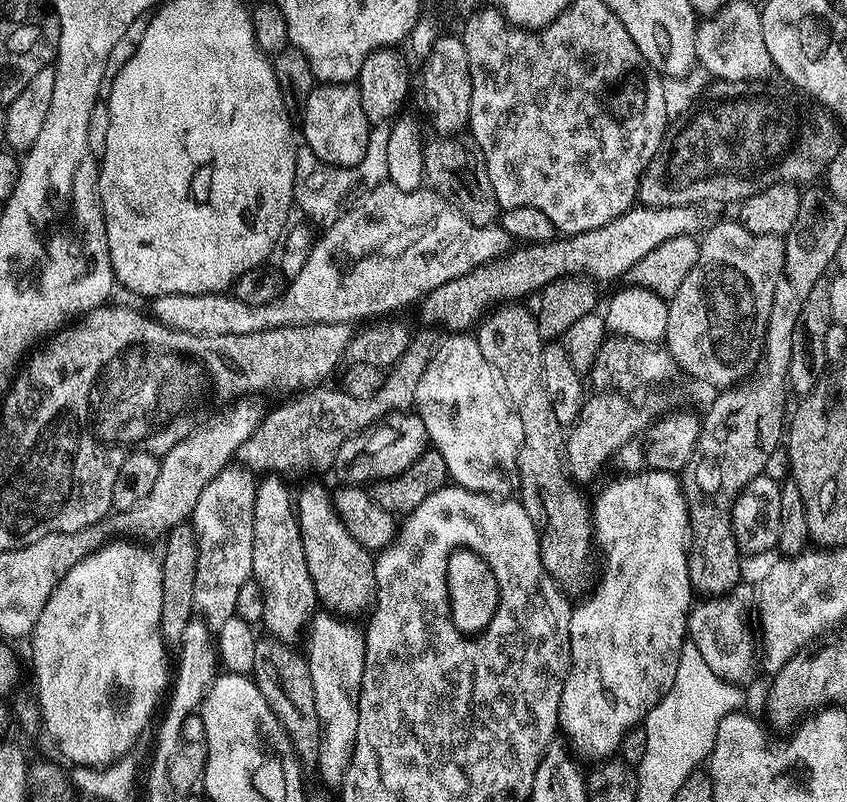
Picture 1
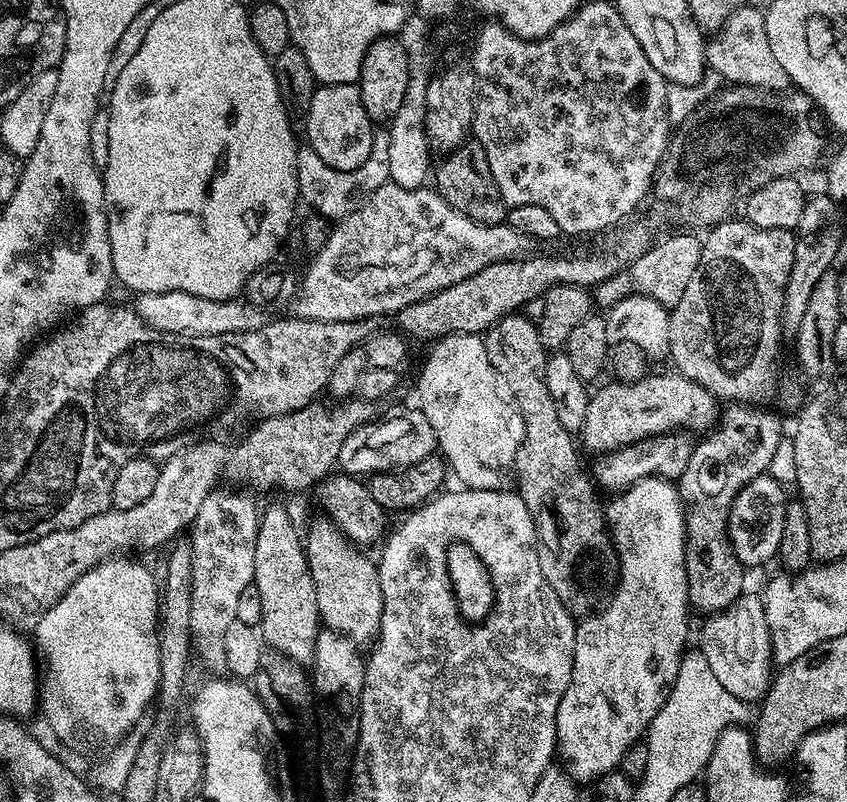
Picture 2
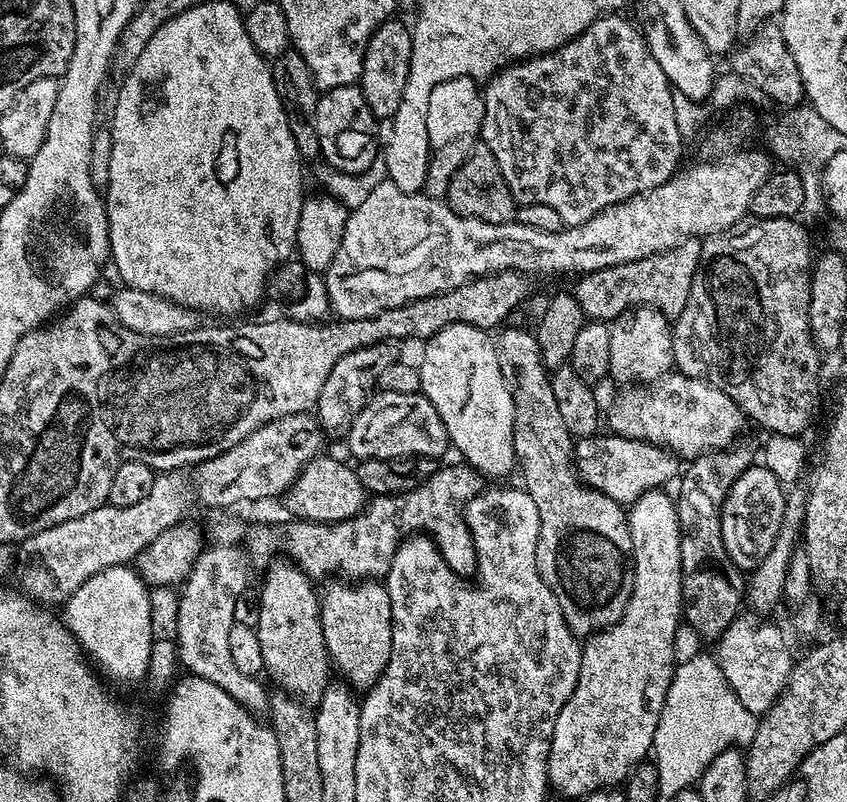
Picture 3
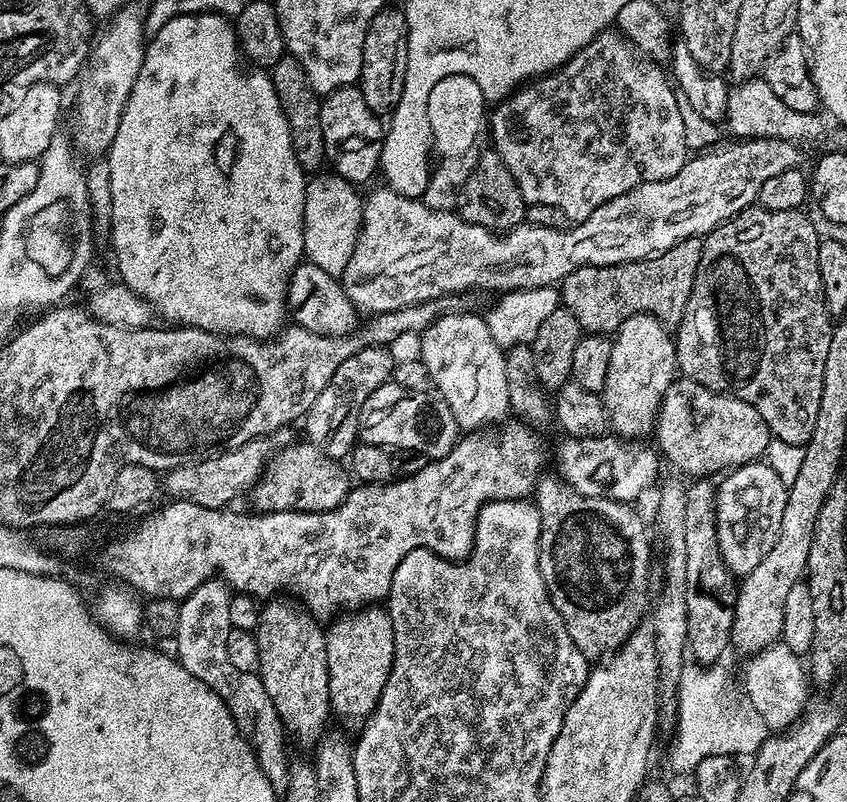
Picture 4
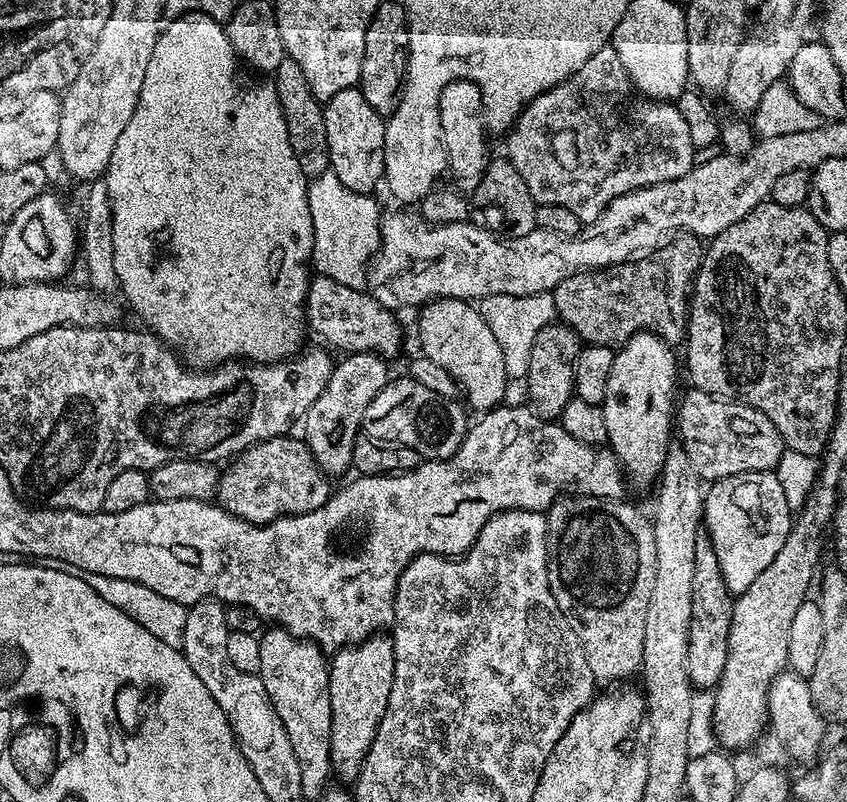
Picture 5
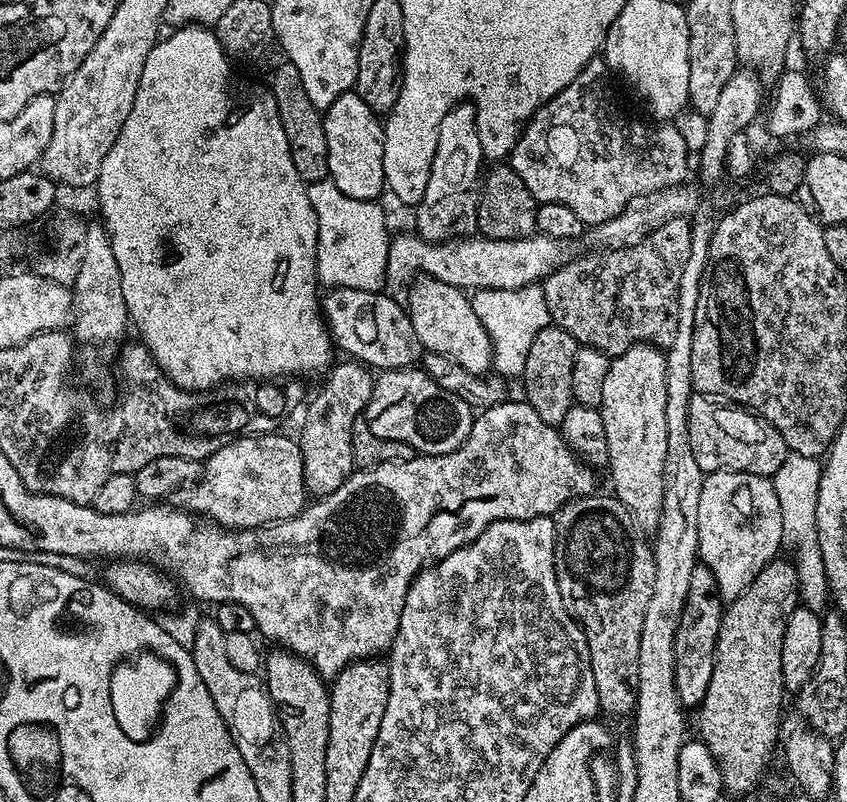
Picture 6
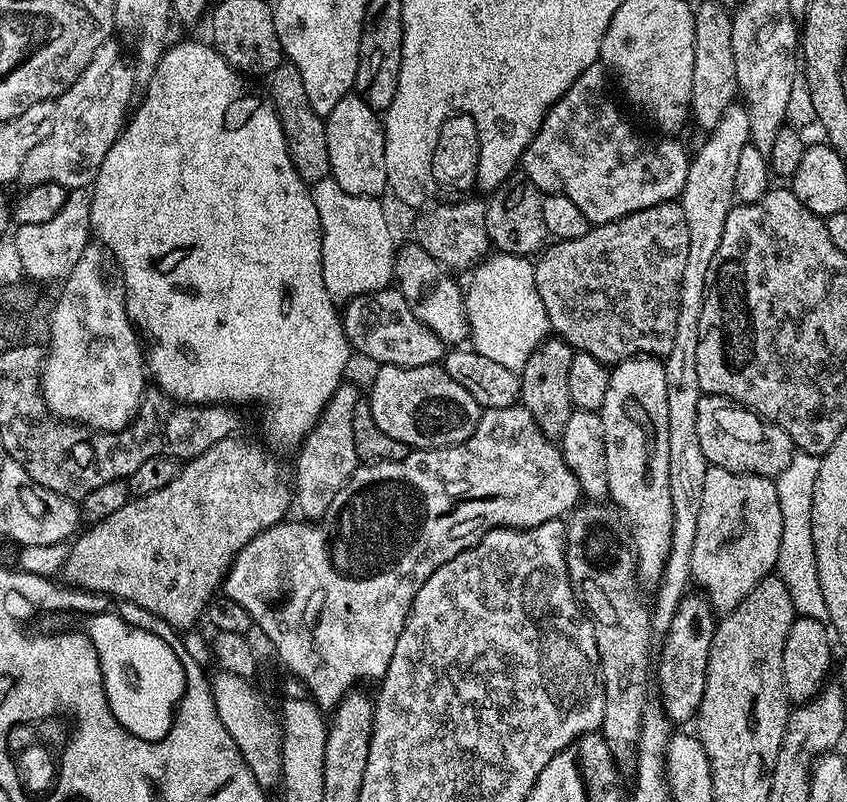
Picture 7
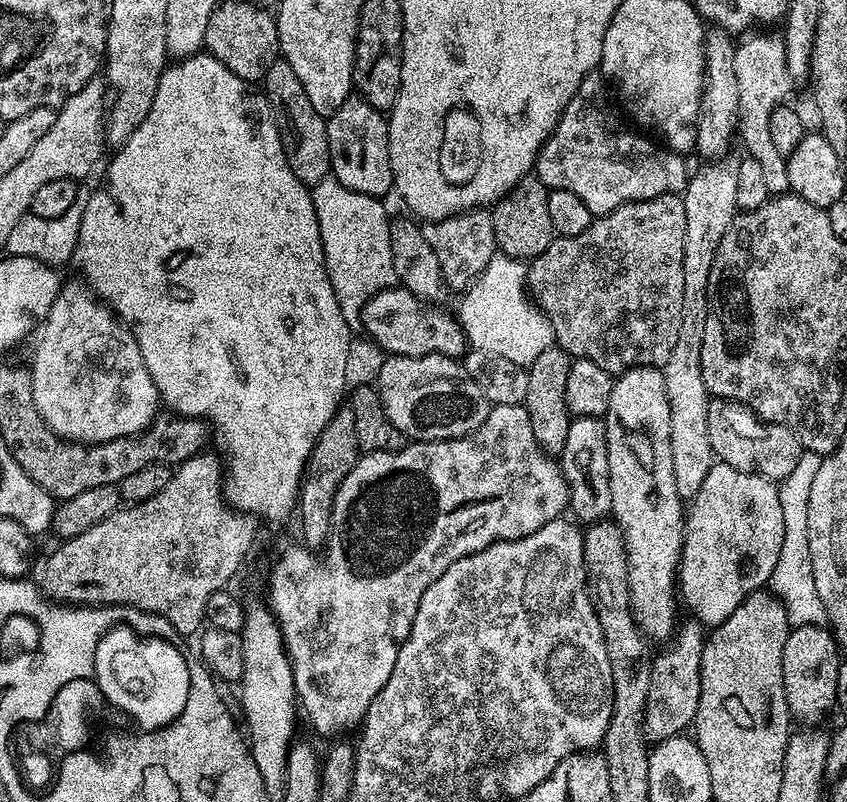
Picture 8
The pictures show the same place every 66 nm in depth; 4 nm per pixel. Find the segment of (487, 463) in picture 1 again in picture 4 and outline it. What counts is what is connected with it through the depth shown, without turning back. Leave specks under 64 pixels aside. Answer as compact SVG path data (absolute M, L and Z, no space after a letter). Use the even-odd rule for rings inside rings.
M470 310L451 312L449 315L440 316L436 319L419 337L420 352L418 352L418 358L429 371L430 378L435 384L435 391L440 399L450 406L457 425L461 429L468 428L464 430L484 430L487 429L484 428L487 424L497 423L496 425L499 425L510 412L508 407L510 394L506 382L506 362L504 361L506 352L491 337L485 317L470 312Z

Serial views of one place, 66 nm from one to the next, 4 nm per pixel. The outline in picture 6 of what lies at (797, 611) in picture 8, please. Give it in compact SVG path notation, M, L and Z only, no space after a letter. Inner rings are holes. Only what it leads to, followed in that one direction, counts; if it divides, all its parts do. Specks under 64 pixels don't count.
M789 454L786 462L770 477L774 494L778 494L778 506L782 506L783 547L789 548L792 565L798 574L800 604L811 612L823 613L830 604L830 589L826 578L826 566L822 562L822 546L818 546L818 486L822 464L815 456Z

